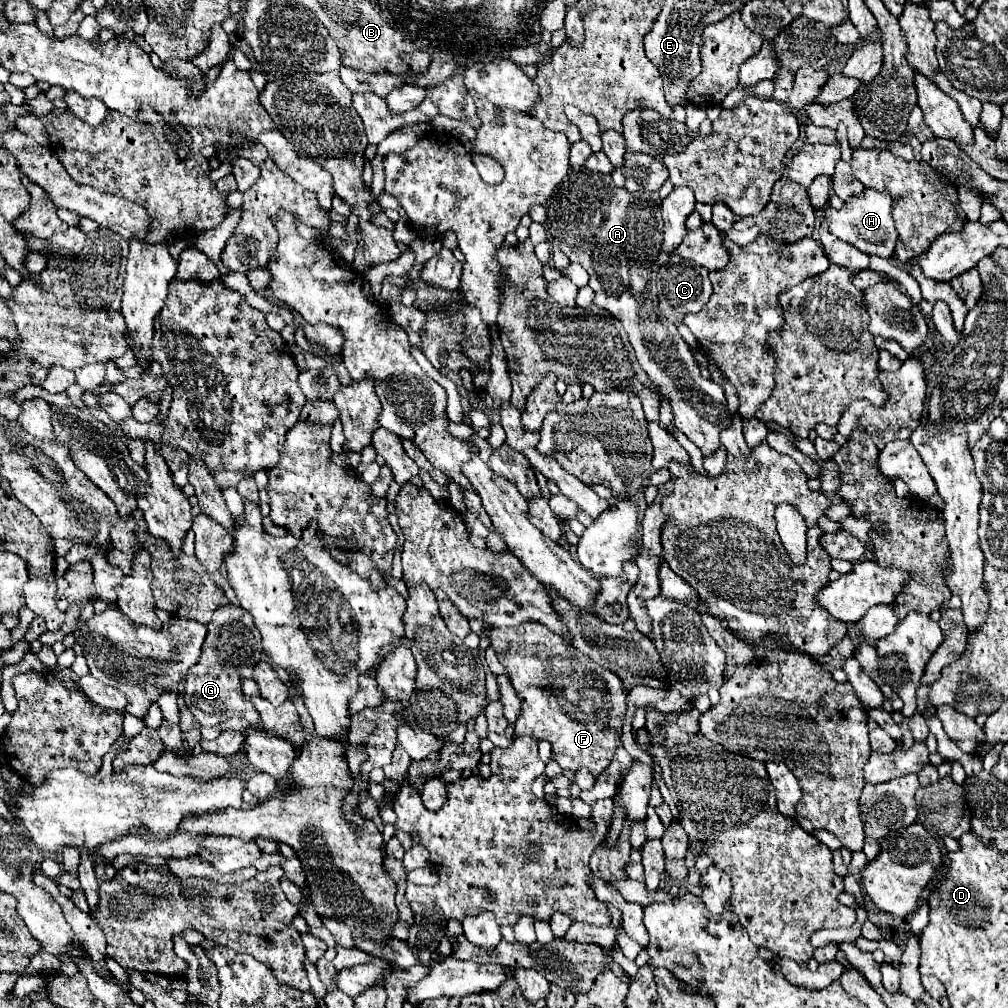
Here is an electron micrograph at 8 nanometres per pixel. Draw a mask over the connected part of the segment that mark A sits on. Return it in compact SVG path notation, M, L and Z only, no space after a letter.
M580 169L580 171L568 173L566 181L556 187L552 199L548 201L548 219L544 227L546 227L546 233L558 243L560 251L570 259L570 263L580 263L588 271L590 275L588 285L596 293L594 303L610 311L612 317L624 323L624 329L630 345L634 347L636 359L648 375L648 381L650 381L648 387L656 389L660 399L662 397L670 399L676 429L682 431L690 441L694 441L702 449L702 453L708 457L720 447L720 431L728 427L728 421L732 421L732 415L728 413L722 387L700 375L700 367L690 347L680 337L676 325L664 319L658 311L656 273L660 269L658 255L660 255L662 231L664 231L660 201L662 199L658 197L658 193L630 193L624 187L616 187L610 175L600 175L588 169Z

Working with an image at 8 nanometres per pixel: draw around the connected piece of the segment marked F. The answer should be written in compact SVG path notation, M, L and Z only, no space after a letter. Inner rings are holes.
M526 622L520 627L492 627L490 643L496 651L502 667L508 671L512 685L522 701L520 719L516 719L514 729L516 737L528 735L538 741L544 739L552 745L552 759L562 767L576 771L588 767L588 771L598 777L612 761L614 751L620 747L622 737L622 719L627 711L626 698L622 681L616 673L594 665L594 667L574 667L574 649L564 645L564 639L547 627L537 622Z

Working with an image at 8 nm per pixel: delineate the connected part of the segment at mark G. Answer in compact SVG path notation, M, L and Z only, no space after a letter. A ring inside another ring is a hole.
M226 605L214 611L212 621L208 623L208 635L202 645L200 661L188 671L186 691L184 691L186 705L200 725L216 727L234 715L244 717L252 726L258 723L260 719L258 711L242 693L242 679L252 677L252 669L254 669L252 663L260 659L260 653L262 653L260 633L254 629L252 615L248 611L236 605Z

